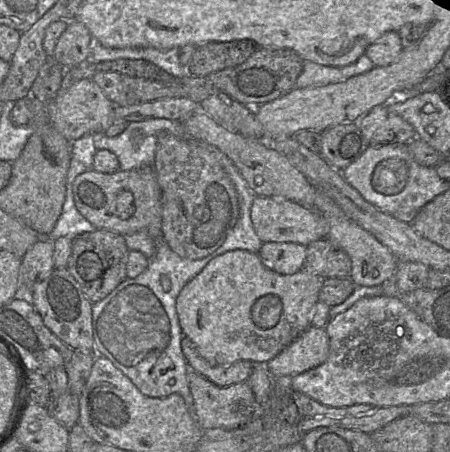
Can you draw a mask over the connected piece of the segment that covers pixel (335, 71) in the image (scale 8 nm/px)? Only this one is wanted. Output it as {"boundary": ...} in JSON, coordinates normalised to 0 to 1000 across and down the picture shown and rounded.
{"boundary":[[[809,117],[798,131],[771,146],[724,146],[682,133],[660,175],[660,195],[722,190],[762,181],[780,170],[807,164],[833,150],[831,139]]]}

